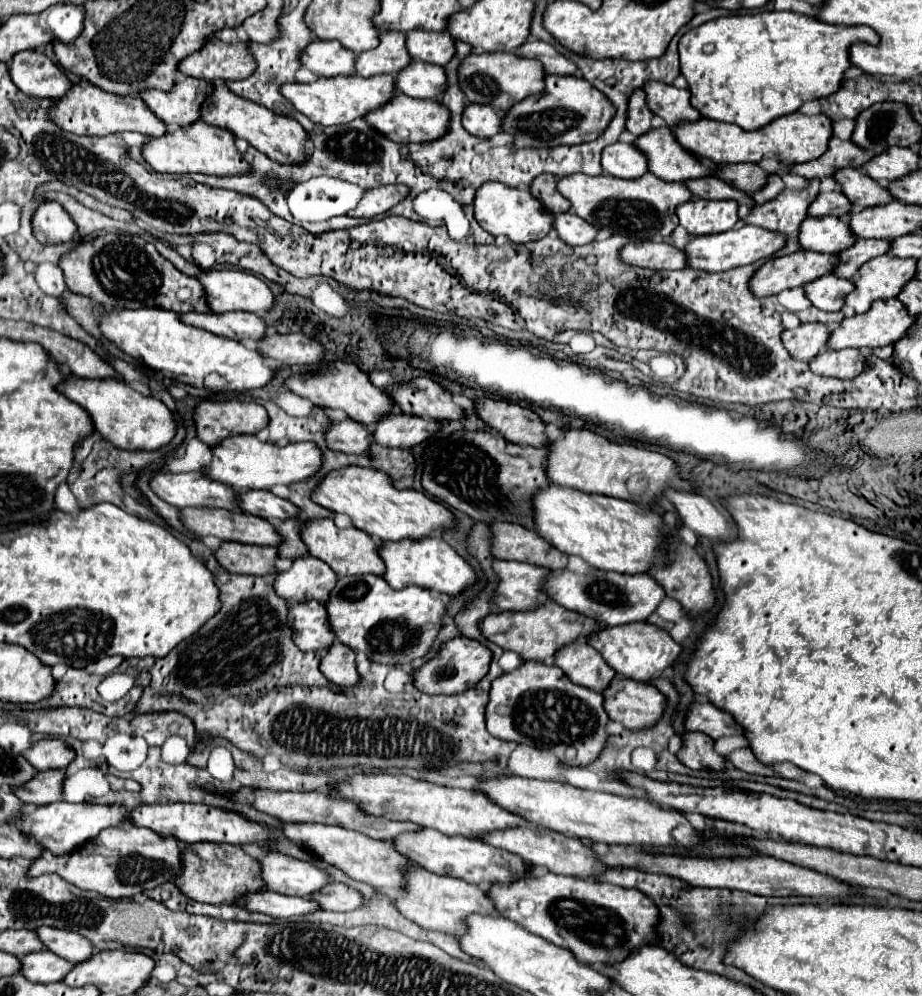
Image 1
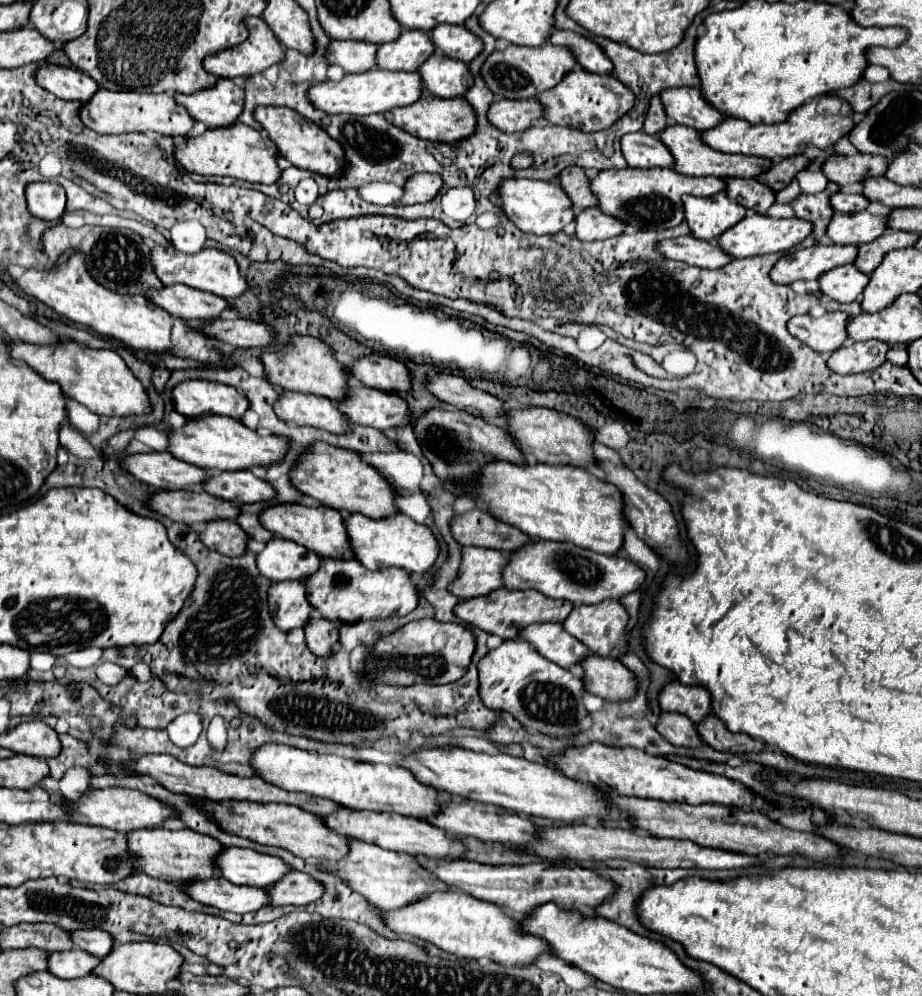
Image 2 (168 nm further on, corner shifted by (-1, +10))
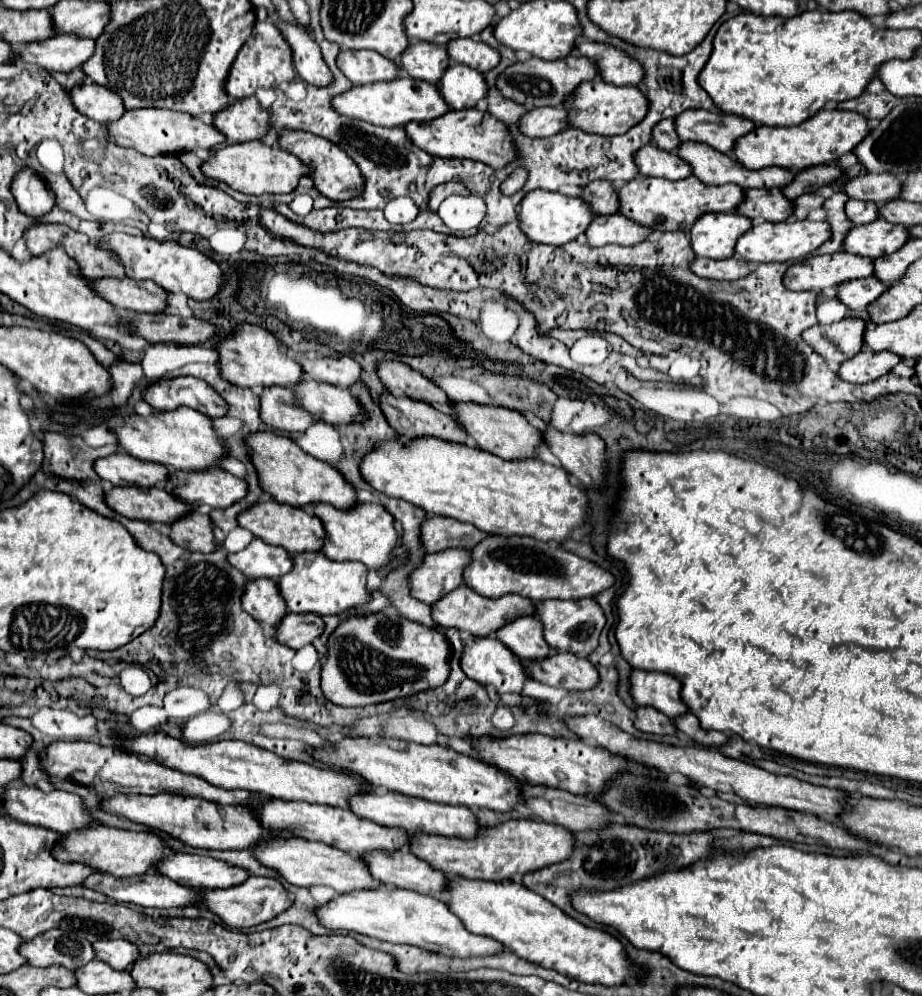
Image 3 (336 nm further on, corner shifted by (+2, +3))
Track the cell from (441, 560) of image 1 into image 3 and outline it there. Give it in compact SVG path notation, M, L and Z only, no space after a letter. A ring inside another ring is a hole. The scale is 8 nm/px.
M318 502L314 504L314 514L322 520L326 528L322 552L330 560L356 560L356 562L364 562L364 566L368 566L370 570L378 570L380 566L388 564L396 548L398 534L394 530L392 516L380 504L358 502L348 510L338 510L332 504Z

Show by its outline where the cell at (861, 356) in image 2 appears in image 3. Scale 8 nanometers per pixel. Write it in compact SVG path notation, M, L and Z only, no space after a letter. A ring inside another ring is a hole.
M864 348L860 354L856 354L854 358L846 360L840 366L838 376L846 382L866 384L866 382L874 382L886 376L888 372L892 372L892 368L898 362L900 362L900 356L892 352L870 352Z

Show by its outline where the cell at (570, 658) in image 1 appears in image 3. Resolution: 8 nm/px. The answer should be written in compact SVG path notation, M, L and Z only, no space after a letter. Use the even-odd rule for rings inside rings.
M520 616L504 624L496 632L496 638L520 660L540 660L554 654L542 636L542 624L536 616Z

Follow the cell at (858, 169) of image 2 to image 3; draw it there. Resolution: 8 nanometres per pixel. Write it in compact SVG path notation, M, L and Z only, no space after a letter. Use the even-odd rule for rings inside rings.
M867 170L864 176L850 180L844 186L844 190L850 198L872 200L876 204L884 204L884 202L900 198L902 182L900 182L900 178L896 178L892 174L876 174L876 172L868 172Z

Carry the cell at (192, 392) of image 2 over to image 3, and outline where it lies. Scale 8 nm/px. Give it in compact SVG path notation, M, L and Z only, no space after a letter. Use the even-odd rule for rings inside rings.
M192 376L152 382L142 392L142 400L162 412L174 410L178 406L190 406L210 418L220 418L228 412L228 406L220 398L220 394L216 394L212 386Z

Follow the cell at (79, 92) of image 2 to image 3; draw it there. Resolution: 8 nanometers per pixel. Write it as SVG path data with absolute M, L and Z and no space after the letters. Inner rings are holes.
M94 82L78 84L76 88L72 88L70 96L72 96L72 102L78 112L86 114L88 118L92 118L100 124L114 122L116 118L120 118L126 112L124 102L116 92L112 92L100 84L94 84Z

